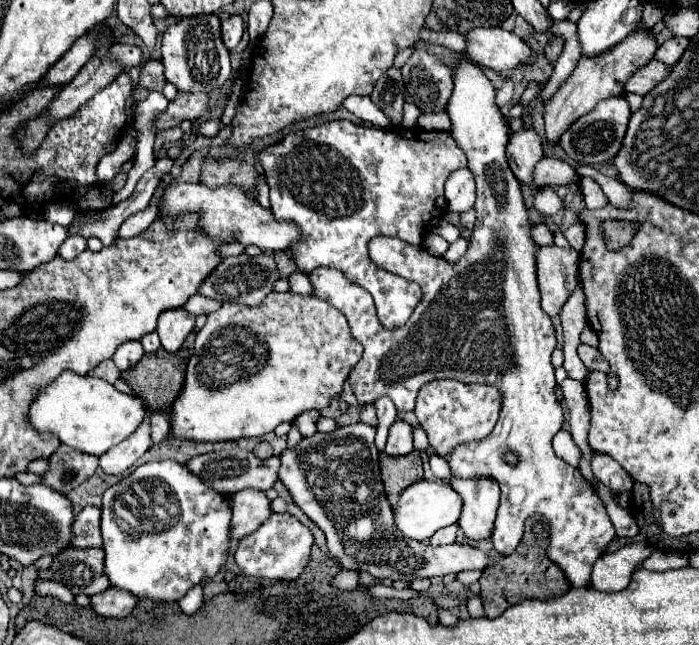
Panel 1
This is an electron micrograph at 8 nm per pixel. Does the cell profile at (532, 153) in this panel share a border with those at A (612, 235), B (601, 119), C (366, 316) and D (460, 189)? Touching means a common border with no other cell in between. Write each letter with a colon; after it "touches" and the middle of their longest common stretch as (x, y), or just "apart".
A: apart
B: apart
C: touches (507, 161)
D: apart

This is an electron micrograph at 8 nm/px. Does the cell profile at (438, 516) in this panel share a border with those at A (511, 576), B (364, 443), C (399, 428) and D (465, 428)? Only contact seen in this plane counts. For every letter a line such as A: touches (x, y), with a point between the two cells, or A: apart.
A: apart
B: touches (399, 531)
C: apart
D: apart

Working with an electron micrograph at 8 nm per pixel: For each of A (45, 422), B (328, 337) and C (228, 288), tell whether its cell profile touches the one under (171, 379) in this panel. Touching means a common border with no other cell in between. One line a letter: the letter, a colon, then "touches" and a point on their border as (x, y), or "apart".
A: touches (142, 399)
B: touches (184, 372)
C: apart

